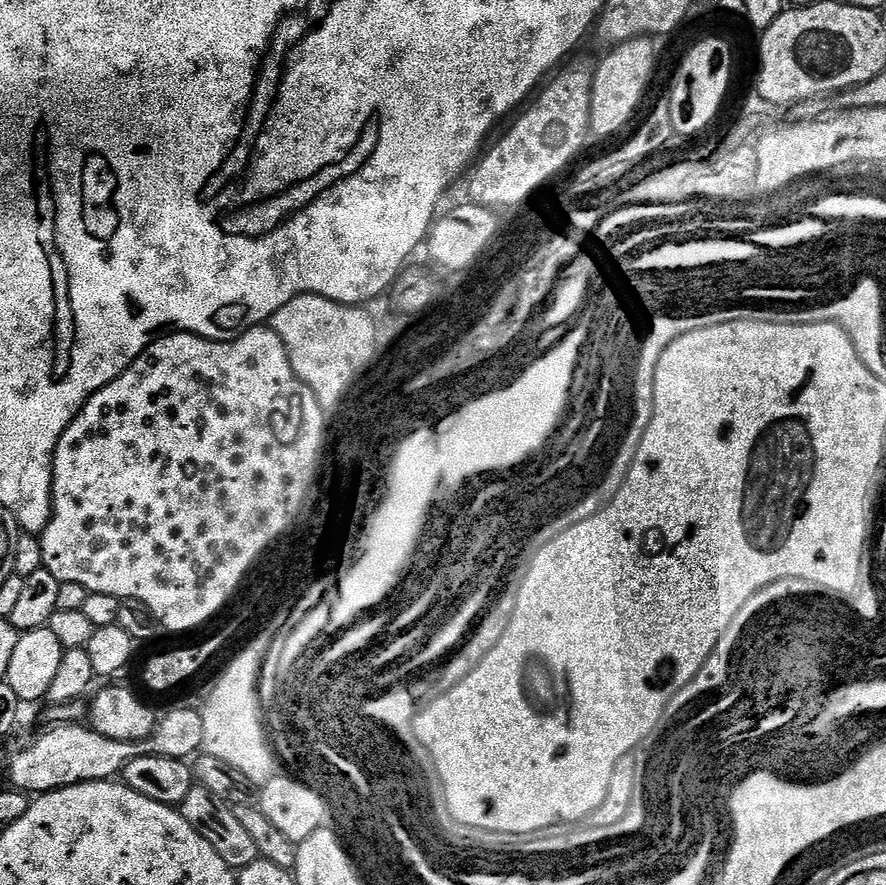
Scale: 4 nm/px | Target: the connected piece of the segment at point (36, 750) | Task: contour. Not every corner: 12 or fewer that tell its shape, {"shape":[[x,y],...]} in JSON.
{"shape":[[52,726],[8,760],[25,794],[119,777],[143,743]]}

